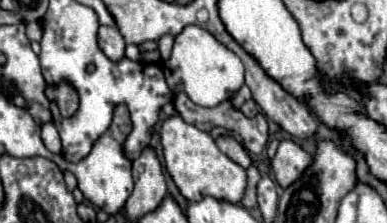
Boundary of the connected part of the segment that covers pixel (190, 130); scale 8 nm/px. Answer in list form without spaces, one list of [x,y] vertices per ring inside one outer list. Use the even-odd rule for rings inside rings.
[[[179,115],[177,117],[169,117],[163,127],[161,127],[161,143],[163,143],[163,155],[165,155],[165,167],[169,171],[169,175],[173,177],[175,185],[179,187],[179,191],[183,193],[183,197],[187,201],[201,201],[203,197],[213,197],[219,201],[227,201],[227,203],[241,203],[243,195],[245,195],[245,187],[247,187],[247,173],[241,165],[237,165],[235,161],[231,161],[227,155],[223,155],[215,141],[211,139],[209,133],[199,131],[197,127],[185,123]]]

